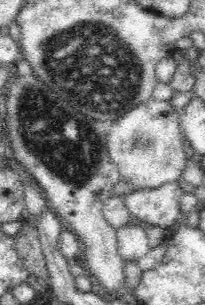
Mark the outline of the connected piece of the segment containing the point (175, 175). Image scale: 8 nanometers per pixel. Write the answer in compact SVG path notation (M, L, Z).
M150 99L112 122L106 145L122 179L139 191L155 189L181 178L187 160L183 140L178 114L173 111L172 104Z

